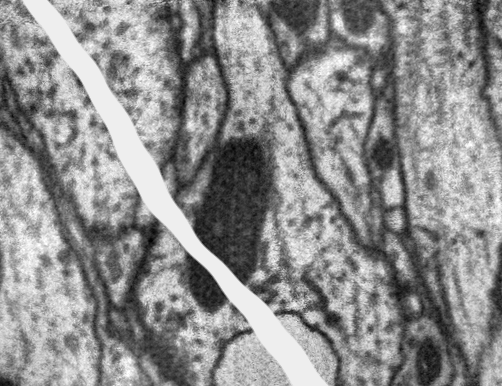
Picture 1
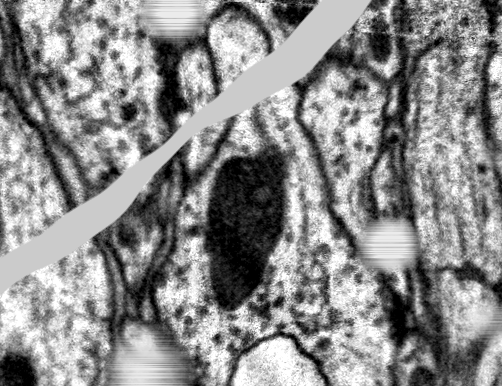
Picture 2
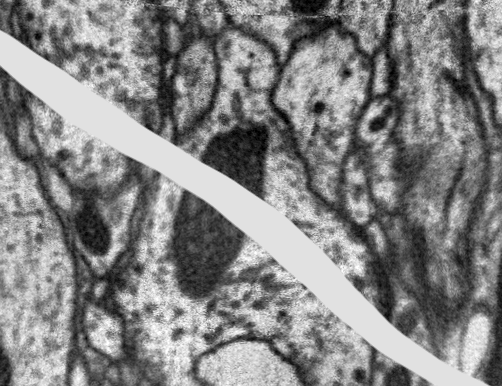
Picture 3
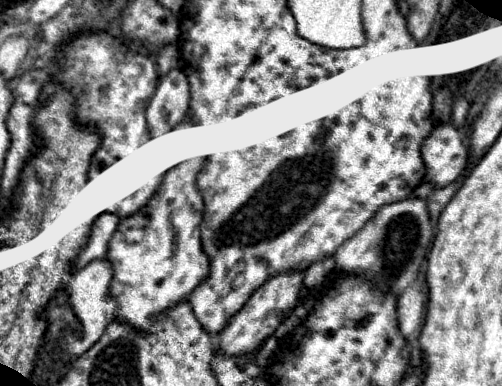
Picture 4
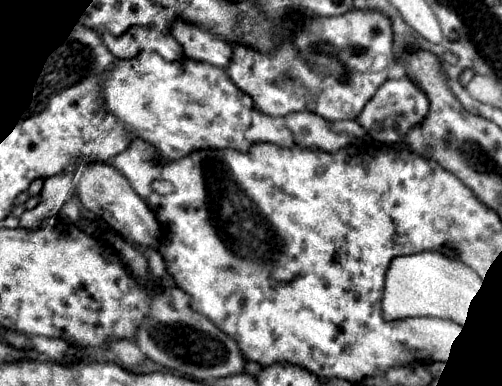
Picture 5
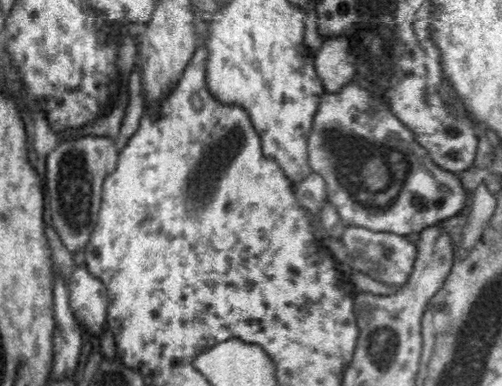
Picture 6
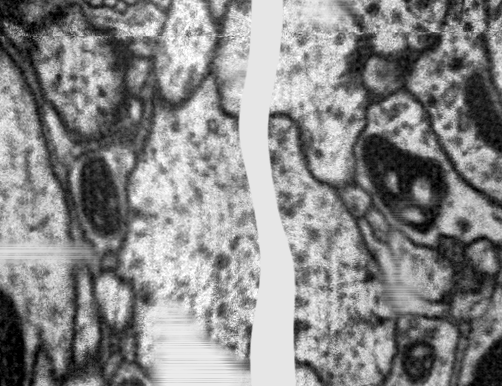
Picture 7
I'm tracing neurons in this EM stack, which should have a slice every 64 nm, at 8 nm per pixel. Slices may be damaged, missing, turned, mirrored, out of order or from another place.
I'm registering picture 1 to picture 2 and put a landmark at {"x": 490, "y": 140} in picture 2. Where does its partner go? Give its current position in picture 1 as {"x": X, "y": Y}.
{"x": 490, "y": 101}

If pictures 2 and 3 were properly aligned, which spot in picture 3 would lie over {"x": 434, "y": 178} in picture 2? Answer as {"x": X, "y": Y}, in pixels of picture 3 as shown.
{"x": 425, "y": 159}

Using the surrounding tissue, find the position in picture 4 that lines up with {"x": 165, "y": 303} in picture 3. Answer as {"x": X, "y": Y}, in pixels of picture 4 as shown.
{"x": 375, "y": 144}

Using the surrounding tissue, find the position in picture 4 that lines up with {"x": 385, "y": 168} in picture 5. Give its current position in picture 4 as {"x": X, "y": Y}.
{"x": 204, "y": 35}

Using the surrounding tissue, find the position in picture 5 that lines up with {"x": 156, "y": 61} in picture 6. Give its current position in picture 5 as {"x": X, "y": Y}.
{"x": 109, "y": 205}

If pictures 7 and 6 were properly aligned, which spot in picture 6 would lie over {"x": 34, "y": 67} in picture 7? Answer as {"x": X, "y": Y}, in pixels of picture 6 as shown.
{"x": 18, "y": 50}

